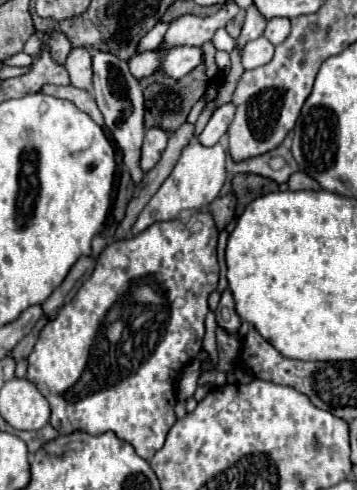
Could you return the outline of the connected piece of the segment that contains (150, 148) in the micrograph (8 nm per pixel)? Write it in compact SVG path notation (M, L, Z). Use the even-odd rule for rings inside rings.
M151 127L145 135L143 141L143 151L141 151L141 169L149 171L155 167L155 163L161 159L161 153L167 147L169 133L163 131L161 127Z

